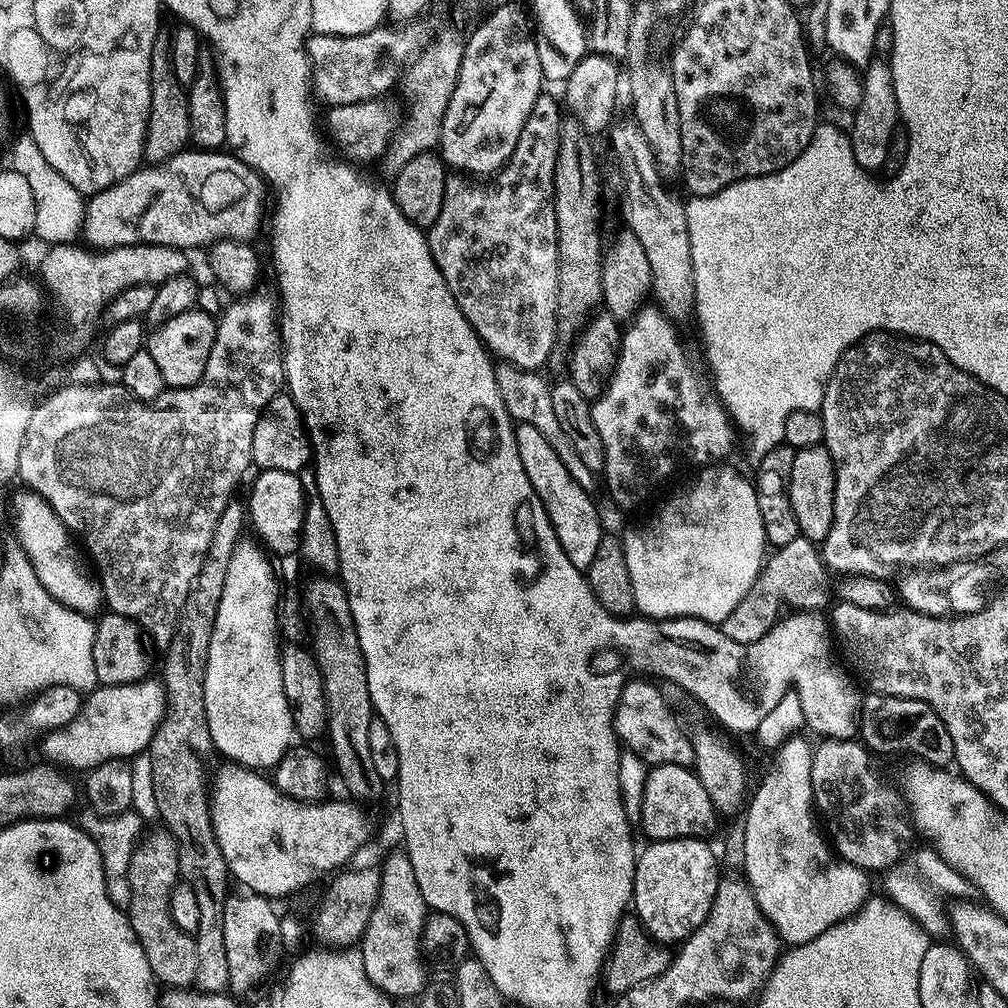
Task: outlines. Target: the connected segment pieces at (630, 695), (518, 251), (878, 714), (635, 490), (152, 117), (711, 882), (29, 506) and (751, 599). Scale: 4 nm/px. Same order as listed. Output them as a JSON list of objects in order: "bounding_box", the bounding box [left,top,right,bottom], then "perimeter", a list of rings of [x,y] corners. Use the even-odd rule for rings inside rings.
[{"bounding_box":[612,678,693,768],"perimeter":[[[632,678],[629,679],[628,683],[624,685],[624,689],[622,690],[622,694],[620,695],[620,701],[616,704],[616,712],[612,715],[612,729],[616,731],[616,738],[620,741],[621,745],[631,755],[637,756],[639,760],[644,761],[645,764],[649,766],[655,766],[658,764],[673,764],[674,766],[682,766],[683,768],[689,767],[693,763],[693,750],[690,746],[690,742],[688,741],[688,735],[685,732],[685,729],[680,729],[680,724],[676,721],[676,716],[672,713],[672,708],[670,705],[664,701],[664,696],[662,693],[659,692],[658,689],[655,688],[653,681],[648,678]]]},{"bounding_box":[427,94,562,370],"perimeter":[[[541,94],[534,102],[534,110],[530,110],[530,118],[526,118],[526,126],[522,126],[522,134],[518,134],[518,146],[514,146],[514,154],[508,159],[508,163],[496,173],[491,182],[473,182],[468,178],[461,178],[456,174],[449,174],[446,178],[446,190],[442,198],[442,210],[438,214],[438,222],[434,222],[432,228],[427,229],[430,254],[442,270],[442,278],[446,278],[446,286],[450,294],[454,294],[454,302],[466,314],[470,326],[480,335],[481,342],[493,357],[501,356],[505,365],[511,365],[517,369],[540,370],[552,356],[552,347],[556,344],[556,324],[558,325],[558,234],[556,233],[556,215],[554,214],[554,170],[556,158],[560,149],[562,131],[560,132],[560,108],[556,100],[548,94]]]},{"bounding_box":[858,694,955,766],"perimeter":[[[868,694],[861,699],[858,717],[858,739],[869,752],[901,752],[904,756],[916,756],[917,761],[933,766],[948,766],[955,761],[954,738],[946,730],[946,722],[930,705],[921,700],[901,696]]]},{"bounding_box":[591,306,738,508],"perimeter":[[[653,306],[654,308],[641,307],[634,316],[627,321],[620,338],[620,350],[616,354],[616,367],[612,369],[612,374],[604,386],[603,392],[591,401],[592,417],[594,426],[598,426],[598,435],[602,438],[604,447],[604,471],[602,480],[608,483],[608,492],[612,495],[612,500],[620,508],[636,508],[639,504],[644,504],[648,500],[648,495],[663,482],[667,476],[675,474],[679,468],[693,468],[699,470],[709,466],[719,465],[732,452],[732,447],[736,444],[738,437],[738,428],[731,416],[728,415],[727,408],[724,407],[720,397],[716,395],[715,387],[699,372],[692,368],[692,360],[688,357],[688,352],[684,349],[684,344],[680,341],[680,336],[676,333],[676,328],[672,325],[673,317],[669,315],[663,307]]]},{"bounding_box":[143,30,192,166],"perimeter":[[[161,30],[150,54],[150,114],[146,122],[143,159],[152,166],[164,164],[174,158],[174,154],[185,151],[192,139],[188,94],[185,85],[180,84],[178,78],[174,78],[174,70],[168,57],[169,39],[169,33]]]},{"bounding_box":[631,838,722,946],"perimeter":[[[690,838],[653,840],[647,845],[649,848],[639,849],[631,907],[636,919],[644,925],[644,931],[660,946],[676,946],[687,940],[690,934],[694,934],[694,930],[698,930],[698,926],[702,926],[702,922],[706,922],[706,914],[710,914],[710,906],[714,906],[714,894],[720,885],[722,873],[708,843],[707,839]]]},{"bounding_box":[10,490,102,615],"perimeter":[[[20,490],[16,497],[11,497],[10,508],[14,513],[14,524],[16,520],[15,539],[28,551],[30,562],[49,594],[58,602],[62,602],[62,606],[73,608],[76,612],[84,615],[99,613],[99,608],[102,608],[99,583],[90,575],[89,565],[77,541],[70,535],[68,527],[54,514],[52,508],[35,493],[26,490]]]},{"bounding_box":[722,536,830,644],"perimeter":[[[805,536],[794,538],[794,542],[775,549],[765,559],[754,586],[744,595],[742,602],[730,610],[722,625],[726,638],[734,638],[734,642],[739,644],[758,642],[758,638],[765,636],[781,619],[784,607],[798,612],[823,613],[823,608],[829,607],[828,579],[830,573],[821,549]]]}]

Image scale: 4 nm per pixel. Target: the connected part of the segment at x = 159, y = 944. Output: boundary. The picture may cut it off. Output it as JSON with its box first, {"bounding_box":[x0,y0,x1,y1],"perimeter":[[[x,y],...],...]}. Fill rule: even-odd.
{"bounding_box":[126,830,198,988],"perimeter":[[[159,830],[152,837],[145,839],[133,854],[129,866],[128,878],[132,897],[126,909],[128,921],[134,930],[137,942],[146,950],[146,962],[150,962],[150,970],[156,975],[157,981],[168,988],[187,988],[195,985],[198,974],[198,950],[196,941],[189,933],[182,931],[174,922],[170,914],[170,894],[173,884],[180,880],[180,867],[178,866],[178,850],[174,838],[167,831]]]}

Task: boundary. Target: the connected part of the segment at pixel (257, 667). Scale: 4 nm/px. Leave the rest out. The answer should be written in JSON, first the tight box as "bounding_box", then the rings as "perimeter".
{"bounding_box":[206,538,297,770],"perimeter":[[[248,538],[241,539],[240,545],[234,550],[234,558],[230,558],[230,570],[226,570],[226,587],[222,590],[222,602],[218,602],[218,618],[214,622],[210,654],[206,662],[206,722],[210,726],[213,749],[229,756],[233,765],[253,770],[272,770],[293,747],[297,734],[290,706],[286,702],[286,690],[282,690],[281,647],[276,644],[276,603],[281,585],[276,584],[276,572],[271,564],[273,561],[253,544]]]}

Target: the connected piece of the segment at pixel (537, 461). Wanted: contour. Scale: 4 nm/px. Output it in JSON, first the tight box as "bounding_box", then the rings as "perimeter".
{"bounding_box":[515,423,602,570],"perimeter":[[[517,423],[515,429],[518,458],[522,458],[526,478],[530,478],[530,486],[534,486],[534,494],[538,494],[550,518],[550,526],[554,526],[554,534],[558,534],[558,542],[562,542],[562,550],[566,550],[566,558],[570,558],[574,566],[587,570],[590,562],[594,562],[594,554],[598,551],[598,542],[602,535],[600,512],[592,501],[593,497],[582,490],[582,486],[574,482],[574,478],[570,478],[557,452],[537,427]]]}

